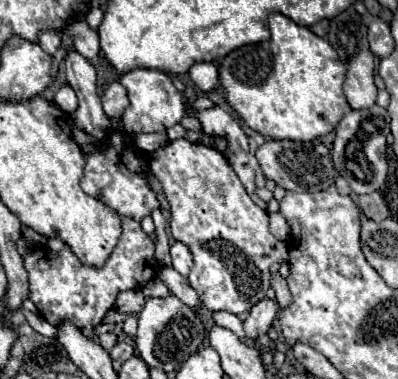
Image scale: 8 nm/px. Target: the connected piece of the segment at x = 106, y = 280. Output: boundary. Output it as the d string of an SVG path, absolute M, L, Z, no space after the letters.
M124 218L122 228L124 230L114 252L100 268L78 262L78 256L68 246L64 246L60 252L38 248L24 256L24 268L28 270L30 278L28 298L36 304L38 314L42 314L44 320L48 320L50 324L70 320L78 328L94 328L114 306L114 300L120 292L142 288L158 274L158 262L154 258L154 240L142 230L140 222Z

